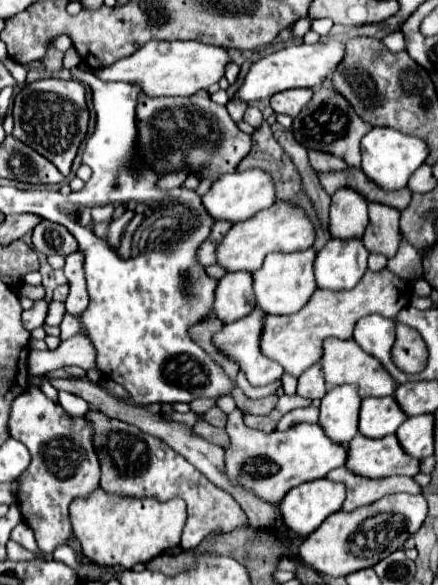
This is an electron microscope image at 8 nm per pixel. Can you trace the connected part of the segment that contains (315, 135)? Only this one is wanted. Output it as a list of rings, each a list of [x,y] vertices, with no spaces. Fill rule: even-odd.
[[[316,88],[312,102],[294,118],[292,132],[296,142],[304,142],[308,150],[320,150],[328,152],[348,164],[348,168],[360,168],[360,140],[364,134],[368,134],[372,126],[366,122],[360,122],[352,106],[340,98],[332,88]]]

